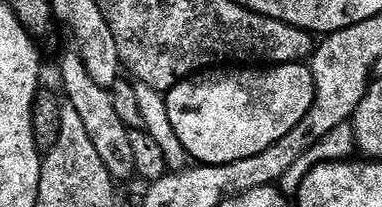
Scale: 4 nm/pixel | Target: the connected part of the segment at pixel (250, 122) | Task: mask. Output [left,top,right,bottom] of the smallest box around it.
[165,63,315,165]

